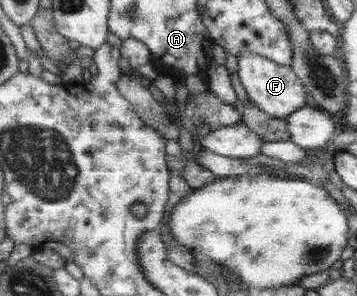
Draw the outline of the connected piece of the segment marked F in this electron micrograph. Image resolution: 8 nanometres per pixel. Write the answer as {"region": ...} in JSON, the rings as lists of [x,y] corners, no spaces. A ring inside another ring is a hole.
{"region":[[[247,53],[237,57],[236,75],[245,89],[247,99],[263,113],[273,118],[285,119],[293,111],[309,102],[301,81],[291,71],[290,66],[280,66],[257,54]]]}

